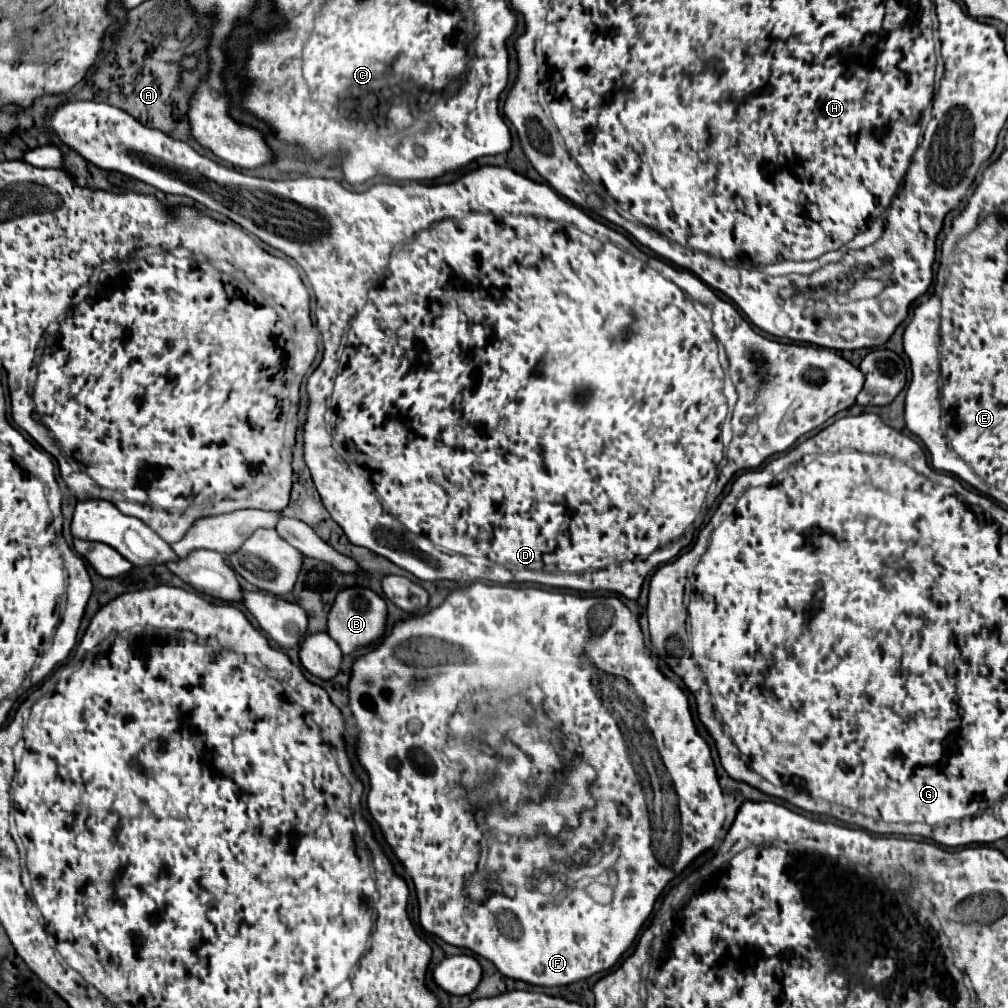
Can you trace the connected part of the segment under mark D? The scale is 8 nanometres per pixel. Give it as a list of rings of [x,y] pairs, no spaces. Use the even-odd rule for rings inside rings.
[[[77,100],[77,102],[67,102],[67,104],[63,104],[63,106],[59,106],[59,108],[57,108],[57,110],[55,110],[55,112],[53,112],[53,130],[55,130],[55,134],[57,134],[57,136],[59,136],[59,138],[61,138],[61,140],[63,140],[63,142],[65,142],[65,144],[67,144],[67,146],[69,146],[69,148],[73,148],[73,150],[75,150],[75,152],[79,152],[79,154],[81,154],[81,156],[83,156],[83,158],[85,158],[85,160],[89,160],[89,162],[93,162],[93,164],[95,164],[95,166],[99,166],[99,168],[103,168],[103,170],[115,170],[115,172],[121,172],[121,174],[127,174],[127,176],[131,176],[131,178],[137,178],[137,180],[143,180],[143,182],[147,182],[147,184],[151,184],[151,186],[155,186],[155,188],[157,188],[157,190],[161,190],[161,192],[165,192],[165,194],[169,194],[169,192],[171,192],[171,194],[183,194],[183,196],[189,196],[189,198],[193,198],[193,200],[195,200],[195,202],[199,202],[199,204],[203,204],[203,206],[205,206],[205,208],[209,208],[209,210],[215,210],[215,212],[221,212],[221,214],[225,214],[225,216],[227,216],[227,218],[229,218],[229,220],[233,220],[233,222],[235,222],[235,224],[239,224],[239,226],[241,226],[241,228],[245,228],[245,230],[247,230],[247,232],[251,232],[251,234],[255,234],[255,236],[257,236],[257,238],[259,238],[259,240],[263,240],[263,242],[265,242],[265,244],[269,244],[269,246],[275,246],[275,248],[277,248],[277,250],[281,250],[281,252],[285,252],[285,254],[287,254],[287,256],[291,256],[291,258],[293,258],[293,260],[295,260],[295,262],[297,262],[297,264],[299,264],[299,266],[301,266],[301,268],[303,268],[303,270],[305,270],[305,274],[307,274],[307,278],[309,278],[309,282],[311,282],[311,286],[313,286],[313,290],[315,290],[315,296],[317,296],[317,310],[315,310],[315,316],[317,316],[317,328],[319,328],[319,332],[321,332],[321,336],[322,336],[322,341],[323,341],[323,347],[324,347],[324,352],[323,352],[323,360],[321,360],[321,364],[319,364],[319,366],[317,366],[317,370],[315,370],[315,372],[313,372],[313,374],[311,374],[311,376],[309,376],[309,380],[307,380],[307,392],[309,392],[309,408],[307,408],[307,424],[305,424],[305,434],[303,434],[303,436],[305,436],[305,440],[307,440],[307,458],[305,458],[305,462],[307,462],[307,466],[309,466],[309,470],[311,470],[311,476],[313,476],[313,482],[315,482],[315,488],[317,488],[317,492],[319,492],[319,496],[321,496],[321,500],[323,500],[323,506],[325,506],[325,508],[327,508],[327,512],[329,512],[329,514],[331,514],[331,518],[333,518],[333,520],[335,520],[335,522],[337,522],[337,524],[339,524],[339,526],[341,526],[341,528],[343,528],[343,532],[345,532],[345,534],[347,534],[347,538],[349,538],[349,542],[351,542],[351,544],[357,544],[357,546],[363,546],[363,548],[369,548],[369,550],[373,550],[373,552],[375,552],[375,554],[379,554],[379,556],[385,556],[385,558],[387,558],[387,560],[391,560],[391,562],[393,562],[393,564],[397,564],[397,566],[399,566],[399,568],[403,568],[403,570],[407,570],[407,572],[411,572],[411,574],[415,574],[415,576],[417,576],[417,578],[419,578],[419,580],[429,580],[429,582],[435,582],[435,580],[453,580],[453,582],[457,582],[457,584],[473,584],[473,582],[477,582],[477,580],[489,580],[489,582],[495,582],[495,580],[499,580],[499,584],[509,584],[509,582],[533,582],[533,584],[543,584],[543,586],[551,586],[551,588],[569,588],[569,590],[579,590],[579,592],[597,592],[597,590],[605,590],[605,592],[613,592],[613,594],[621,594],[621,596],[625,596],[625,598],[629,598],[629,600],[637,600],[637,598],[639,598],[639,594],[641,594],[641,586],[643,586],[643,580],[645,580],[645,576],[647,576],[647,574],[649,574],[649,572],[651,572],[651,570],[653,570],[653,568],[655,568],[655,566],[659,566],[659,564],[663,564],[663,562],[669,562],[669,560],[671,560],[671,558],[675,558],[675,556],[677,556],[677,554],[679,554],[679,552],[681,552],[681,548],[685,548],[685,546],[687,546],[687,544],[689,544],[689,542],[691,542],[691,538],[681,538],[681,536],[683,536],[683,535],[684,535],[684,534],[686,534],[686,533],[691,533],[691,534],[693,534],[693,537],[694,537],[694,533],[695,533],[695,531],[696,531],[696,530],[698,530],[698,528],[699,528],[699,527],[700,527],[700,526],[701,526],[701,525],[702,525],[702,524],[703,524],[703,523],[704,523],[704,520],[705,520],[705,517],[706,517],[706,514],[707,514],[707,513],[706,513],[706,512],[707,512],[707,511],[708,511],[708,510],[709,510],[709,509],[710,509],[710,508],[711,508],[711,507],[710,507],[710,506],[712,506],[712,505],[713,505],[713,504],[714,504],[714,502],[715,502],[715,500],[716,500],[716,499],[717,499],[717,498],[718,498],[718,497],[719,497],[719,496],[720,496],[720,495],[721,495],[721,493],[722,493],[722,492],[723,492],[723,489],[724,489],[724,487],[725,487],[725,486],[726,486],[726,484],[727,484],[727,483],[728,483],[728,482],[729,482],[729,481],[730,481],[730,480],[731,480],[731,478],[733,478],[733,474],[735,474],[735,472],[739,472],[739,470],[743,470],[743,468],[745,468],[745,470],[751,470],[751,468],[758,468],[758,467],[760,467],[760,466],[761,466],[761,465],[762,465],[762,464],[763,464],[763,462],[765,462],[765,460],[767,460],[767,458],[769,458],[769,456],[773,456],[773,454],[781,454],[781,452],[785,452],[785,451],[786,451],[786,450],[789,450],[789,449],[790,449],[790,448],[792,448],[792,447],[793,447],[793,446],[794,446],[794,444],[795,444],[795,443],[796,443],[796,441],[797,441],[797,438],[799,438],[799,436],[803,436],[803,434],[807,434],[807,432],[811,432],[811,430],[813,430],[813,428],[817,428],[817,426],[821,426],[821,424],[823,424],[823,422],[825,422],[825,420],[829,420],[829,418],[831,418],[831,416],[835,416],[835,414],[837,414],[837,412],[841,412],[841,410],[847,410],[847,408],[851,408],[851,406],[853,406],[853,404],[855,404],[855,400],[857,400],[857,394],[859,394],[859,392],[861,392],[861,388],[863,388],[863,382],[865,382],[865,376],[863,376],[863,374],[861,374],[861,370],[859,370],[859,368],[855,368],[855,366],[853,366],[853,364],[851,364],[851,362],[847,362],[847,360],[845,360],[845,358],[841,358],[841,356],[837,356],[837,354],[833,354],[833,352],[827,352],[827,350],[825,350],[825,348],[817,348],[817,346],[801,346],[801,344],[798,344],[798,343],[794,343],[794,342],[790,342],[790,344],[789,344],[789,343],[785,343],[785,342],[777,342],[777,340],[769,340],[769,338],[765,338],[765,336],[761,336],[761,334],[757,334],[757,332],[755,332],[755,330],[753,330],[753,328],[751,328],[751,324],[749,324],[749,322],[747,322],[747,320],[745,320],[745,318],[743,318],[743,316],[741,316],[741,314],[739,314],[739,312],[737,312],[737,308],[735,308],[735,306],[733,306],[733,304],[731,304],[731,302],[730,302],[730,301],[729,301],[729,302],[728,302],[728,301],[725,301],[725,300],[721,300],[721,298],[719,298],[719,296],[717,296],[717,294],[716,294],[716,292],[715,292],[715,291],[714,291],[714,290],[711,290],[711,289],[710,289],[710,288],[709,288],[709,287],[708,287],[708,286],[707,286],[707,285],[706,285],[706,284],[705,284],[705,283],[703,283],[703,282],[702,282],[702,280],[699,280],[699,278],[697,278],[697,276],[695,276],[695,275],[694,275],[694,274],[693,274],[693,273],[691,273],[691,272],[689,272],[689,271],[688,271],[688,270],[685,270],[685,269],[681,269],[681,268],[676,268],[676,267],[675,267],[675,266],[672,266],[672,265],[670,265],[670,264],[669,264],[669,263],[667,263],[667,262],[666,262],[666,261],[665,261],[665,260],[663,260],[663,259],[660,259],[660,258],[658,258],[658,257],[652,257],[652,256],[649,256],[649,255],[648,255],[648,254],[646,254],[646,253],[644,253],[644,252],[643,252],[643,251],[642,251],[642,250],[641,250],[641,249],[640,249],[640,248],[639,248],[639,247],[637,247],[637,246],[636,246],[636,245],[635,245],[635,244],[634,244],[634,243],[633,243],[633,242],[632,242],[632,241],[631,241],[631,239],[630,239],[630,238],[629,238],[629,237],[627,237],[627,236],[626,236],[626,235],[625,235],[625,234],[623,234],[623,233],[620,233],[620,232],[618,232],[618,231],[616,231],[616,230],[614,230],[614,229],[613,229],[613,228],[611,228],[611,227],[610,227],[610,226],[609,226],[609,225],[608,225],[608,224],[605,224],[605,223],[603,223],[603,222],[600,222],[600,221],[597,221],[597,220],[595,220],[595,219],[593,219],[593,218],[591,218],[591,217],[590,217],[590,216],[587,216],[587,213],[586,213],[586,212],[585,212],[585,211],[584,211],[584,210],[583,210],[583,209],[581,209],[581,208],[579,208],[579,207],[577,207],[577,206],[576,206],[576,205],[574,205],[574,204],[571,204],[571,202],[569,202],[569,201],[568,201],[568,200],[566,200],[566,199],[565,199],[565,200],[563,200],[563,198],[561,198],[561,196],[559,196],[559,194],[555,194],[555,192],[553,192],[553,190],[551,190],[551,188],[549,188],[549,186],[547,186],[547,184],[537,184],[537,182],[533,182],[533,180],[529,180],[529,178],[525,178],[525,176],[524,176],[524,175],[522,175],[522,174],[519,174],[519,173],[517,173],[517,172],[513,172],[513,170],[511,170],[511,168],[499,168],[499,166],[481,166],[481,168],[477,168],[477,170],[471,170],[471,172],[467,172],[467,174],[463,174],[463,176],[459,176],[459,178],[457,178],[457,180],[453,180],[453,182],[449,182],[449,184],[429,184],[429,186],[427,186],[427,184],[421,184],[421,182],[407,182],[407,184],[405,184],[405,186],[399,186],[399,184],[385,184],[385,182],[383,182],[383,184],[375,184],[375,186],[371,186],[371,188],[369,188],[369,190],[365,190],[365,192],[351,192],[351,190],[347,190],[347,188],[343,188],[343,186],[341,186],[341,182],[337,182],[337,180],[333,180],[333,178],[309,178],[309,176],[301,176],[301,178],[297,178],[297,180],[267,180],[267,178],[255,178],[255,176],[247,176],[247,174],[243,174],[243,172],[239,172],[239,170],[235,170],[235,168],[227,168],[227,166],[225,166],[225,164],[221,164],[221,162],[215,162],[215,160],[211,160],[211,158],[207,158],[207,156],[201,156],[201,154],[199,154],[199,152],[195,152],[195,150],[193,150],[193,148],[191,148],[191,146],[189,146],[189,144],[187,144],[187,142],[181,142],[181,140],[173,140],[173,138],[171,138],[171,136],[165,136],[165,132],[161,132],[161,130],[157,130],[157,128],[149,128],[149,126],[143,126],[143,124],[141,124],[141,122],[137,122],[137,120],[135,120],[135,118],[133,118],[133,116],[129,116],[129,114],[127,114],[127,112],[125,112],[125,110],[119,110],[119,108],[115,108],[115,106],[109,106],[109,104],[101,104],[101,102],[81,102],[81,100]],[[343,334],[345,334],[345,338],[347,338],[347,340],[345,340],[345,350],[343,350],[343,354],[341,354],[341,358],[339,358],[339,354],[337,354],[337,352],[338,352],[338,350],[339,350],[339,347],[340,347],[340,344],[341,344],[341,340],[343,340]],[[329,396],[331,396],[331,410],[333,410],[333,416],[331,416],[331,422],[329,422]],[[728,399],[735,399],[735,401],[736,401],[736,403],[735,403],[735,405],[736,405],[736,406],[735,406],[735,412],[733,412],[733,440],[731,440],[731,444],[729,444],[729,452],[727,452],[727,466],[723,466],[723,468],[721,468],[721,470],[719,470],[719,462],[721,462],[721,460],[722,460],[722,459],[723,459],[723,442],[721,442],[721,424],[723,424],[723,422],[724,422],[724,420],[725,420],[725,418],[726,418],[726,416],[727,416],[727,414],[728,414],[728,410],[729,410],[729,405],[728,405],[728,404],[729,404],[729,403],[728,403]],[[333,442],[335,442],[335,446],[339,446],[339,448],[341,448],[341,454],[339,454],[339,452],[337,452],[337,450],[335,450],[335,448],[333,448]],[[409,534],[419,534],[419,536],[424,536],[424,537],[419,537],[419,543],[417,543],[417,542],[415,542],[415,540],[413,540],[413,538],[411,538],[411,536],[409,536]]]

